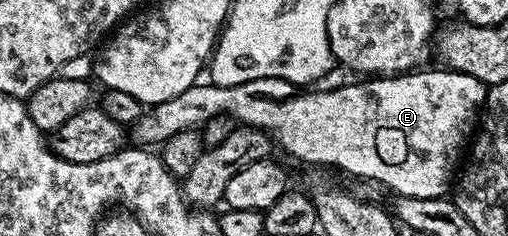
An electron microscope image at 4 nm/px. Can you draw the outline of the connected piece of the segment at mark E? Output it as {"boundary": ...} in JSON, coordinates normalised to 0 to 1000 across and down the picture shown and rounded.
{"boundary":[[[829,288],[807,301],[799,314],[742,322],[724,339],[715,339],[711,356],[687,356],[663,381],[620,381],[614,398],[581,398],[585,381],[583,352],[563,347],[551,331],[508,331],[506,339],[490,339],[482,356],[467,356],[465,364],[425,364],[421,356],[386,356],[374,364],[364,390],[356,390],[356,407],[341,407],[341,424],[325,424],[317,441],[295,453],[283,479],[281,496],[264,521],[266,585],[276,623],[305,627],[319,610],[325,593],[333,593],[333,576],[341,576],[358,551],[392,551],[411,508],[433,492],[445,492],[465,521],[480,534],[496,534],[508,551],[522,555],[535,606],[543,623],[549,619],[565,653],[575,653],[581,669],[591,669],[596,686],[622,686],[628,703],[663,703],[667,716],[695,737],[705,758],[738,758],[750,771],[760,801],[770,814],[781,814],[780,826],[795,839],[848,843],[874,835],[888,797],[888,758],[884,763],[906,661],[907,644],[921,614],[919,585],[931,542],[931,525],[939,517],[941,492],[957,436],[961,369],[951,347],[939,339],[937,326],[923,322],[921,309],[904,309],[898,297],[882,297],[878,288],[862,288],[864,297],[841,297]]]}

